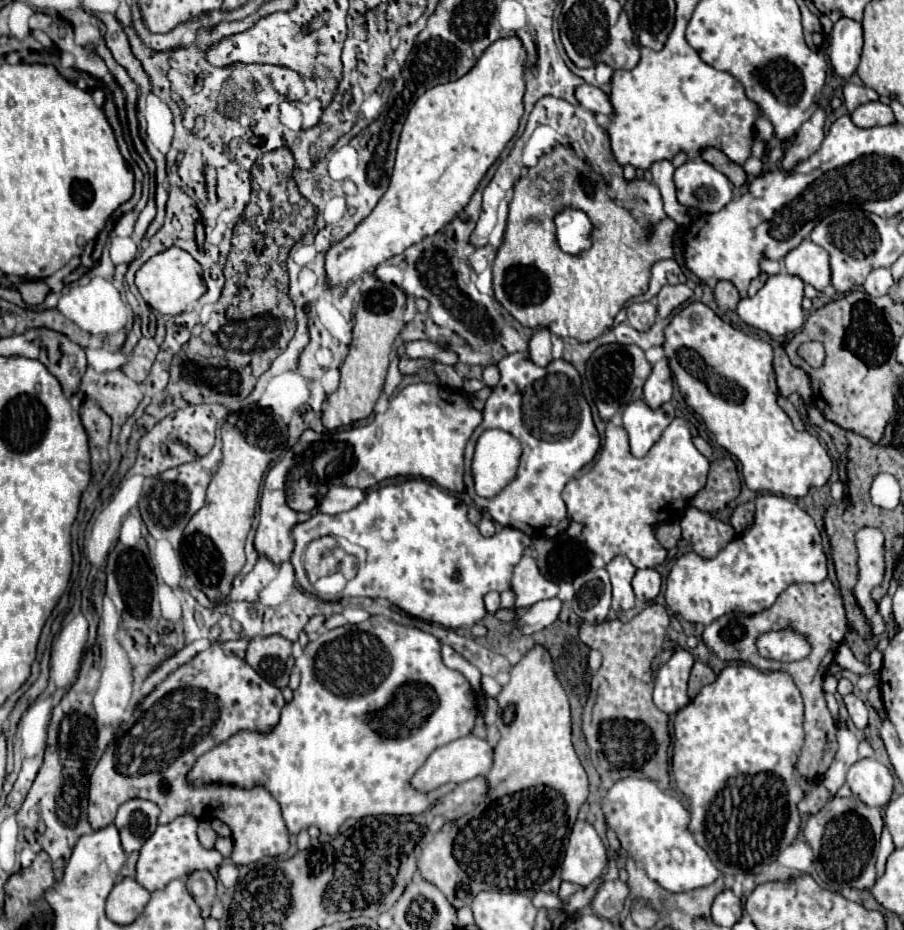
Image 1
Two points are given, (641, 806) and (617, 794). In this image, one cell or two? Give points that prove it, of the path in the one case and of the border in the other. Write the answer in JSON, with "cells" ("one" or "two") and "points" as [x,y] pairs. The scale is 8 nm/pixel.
{"cells":"one","points":[[627,795]]}

